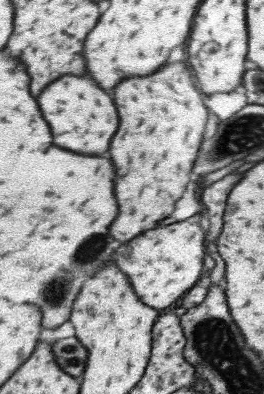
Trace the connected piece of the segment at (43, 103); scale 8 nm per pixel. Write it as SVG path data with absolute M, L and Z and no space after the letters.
M62 75L52 81L38 95L38 107L52 133L52 145L80 155L102 155L108 149L108 141L116 131L118 117L112 99L94 85L90 77Z

